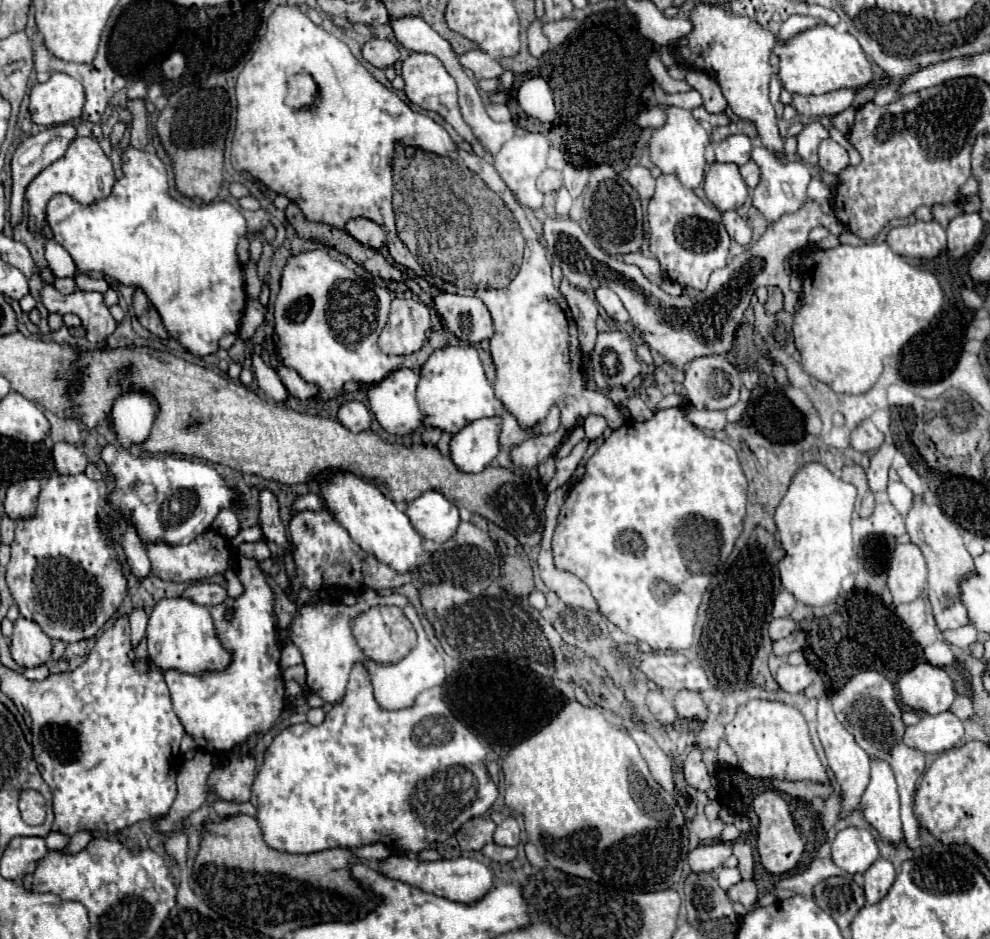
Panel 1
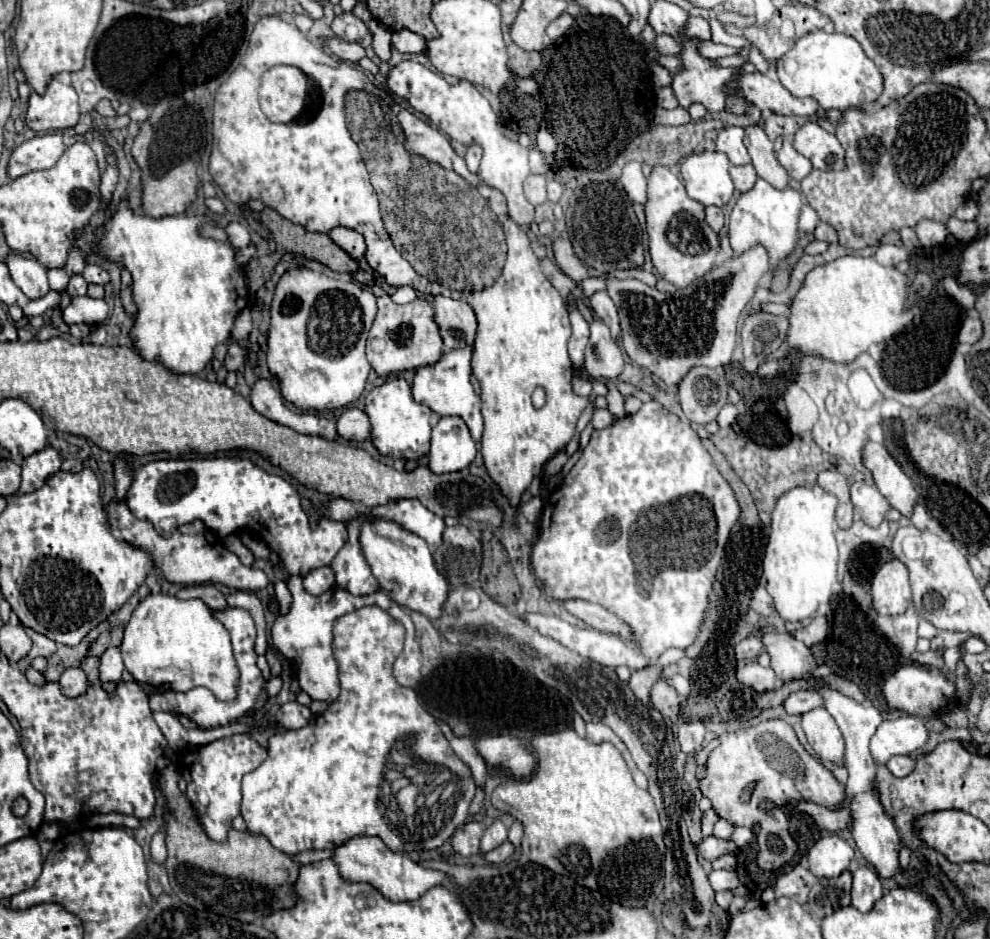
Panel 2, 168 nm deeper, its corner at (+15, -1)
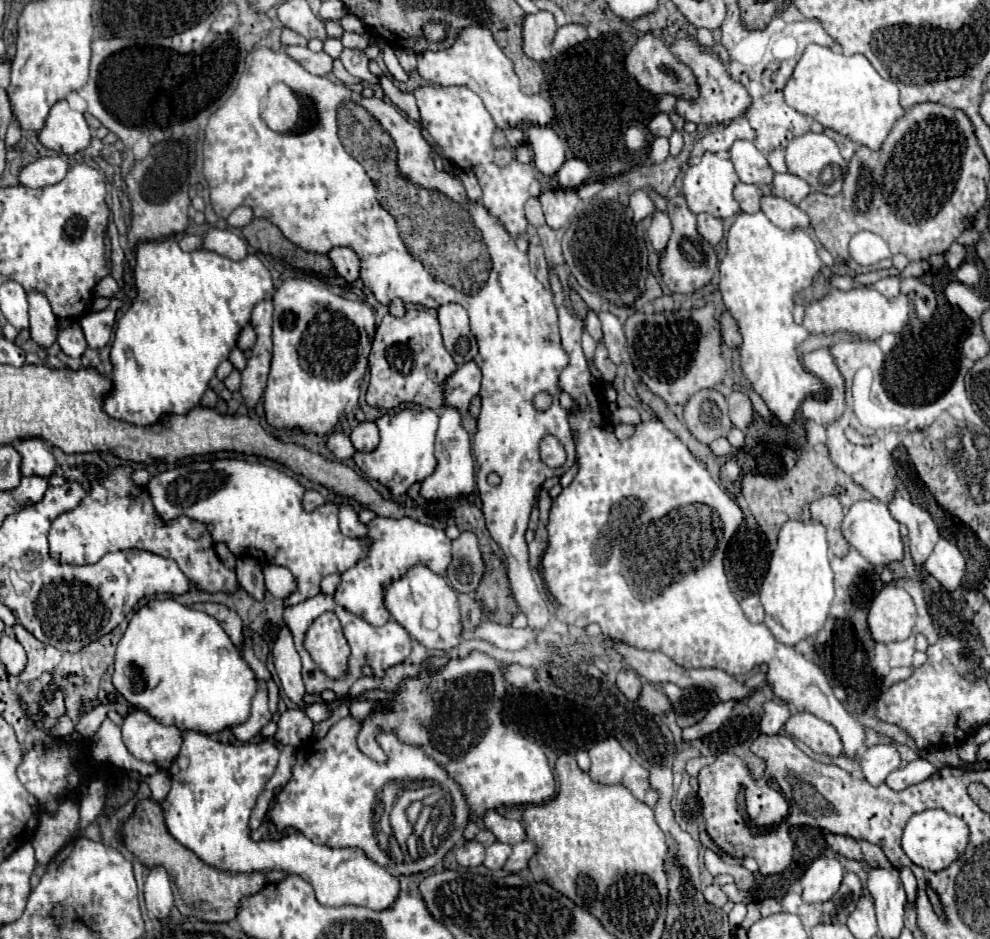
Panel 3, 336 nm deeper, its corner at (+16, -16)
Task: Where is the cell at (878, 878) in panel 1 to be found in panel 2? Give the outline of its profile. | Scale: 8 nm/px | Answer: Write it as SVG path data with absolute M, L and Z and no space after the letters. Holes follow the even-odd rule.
M867 865L857 867L853 871L853 889L851 889L853 907L867 913L873 909L875 901L881 895L883 895L883 887L881 887L881 879L879 879L877 871Z

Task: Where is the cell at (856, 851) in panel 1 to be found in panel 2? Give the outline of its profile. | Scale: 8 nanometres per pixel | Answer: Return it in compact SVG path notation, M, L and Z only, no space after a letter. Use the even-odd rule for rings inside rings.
M827 835L819 839L809 851L809 867L817 877L839 877L849 869L853 859L853 847L839 835Z

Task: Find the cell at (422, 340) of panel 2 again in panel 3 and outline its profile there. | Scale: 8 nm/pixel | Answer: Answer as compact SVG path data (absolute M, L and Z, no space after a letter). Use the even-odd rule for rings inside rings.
M408 308L402 318L392 314L380 322L370 352L370 384L366 402L374 408L392 410L400 404L420 404L440 410L444 406L444 388L448 376L456 370L452 356L446 352L440 336L436 314L424 308Z

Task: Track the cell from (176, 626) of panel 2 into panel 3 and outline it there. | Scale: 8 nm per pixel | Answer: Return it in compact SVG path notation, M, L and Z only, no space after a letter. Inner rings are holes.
M166 598L150 600L138 612L134 612L124 636L116 646L112 684L130 706L150 714L164 726L176 726L180 732L194 730L202 734L216 734L248 720L258 678L244 660L242 652L238 652L228 634L212 616L182 606L174 598Z

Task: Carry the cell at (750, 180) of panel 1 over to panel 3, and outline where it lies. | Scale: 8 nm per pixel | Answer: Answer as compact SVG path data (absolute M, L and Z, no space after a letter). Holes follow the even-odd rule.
M740 182L740 184L736 184L736 188L734 188L734 198L736 198L736 202L740 204L742 212L748 212L748 214L760 210L760 198L762 198L762 196L764 196L764 194L762 194L762 188L758 188L758 186L754 186L754 184L744 184L744 182Z

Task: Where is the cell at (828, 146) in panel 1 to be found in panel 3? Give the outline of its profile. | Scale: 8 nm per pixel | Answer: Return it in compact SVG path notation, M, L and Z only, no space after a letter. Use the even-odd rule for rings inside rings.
M806 132L804 136L796 136L788 148L786 148L786 164L788 172L794 176L800 176L802 180L808 180L812 192L822 192L826 196L836 196L842 190L842 182L848 170L848 162L842 158L838 144L828 138L826 134L814 134Z

